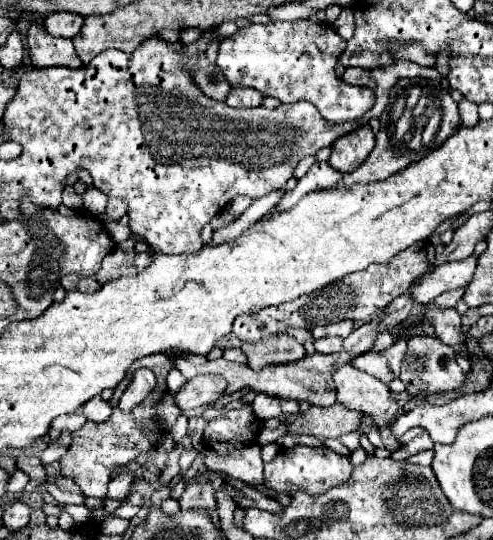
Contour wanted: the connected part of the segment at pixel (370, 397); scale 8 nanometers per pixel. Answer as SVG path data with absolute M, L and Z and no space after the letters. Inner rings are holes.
M353 362L341 364L341 368L335 370L333 380L335 380L335 384L337 384L337 400L339 400L343 406L361 410L361 412L365 412L365 416L369 416L371 420L375 420L375 424L379 424L379 428L381 428L381 436L383 436L385 448L391 450L391 452L399 450L399 448L401 448L401 442L395 440L395 438L389 434L389 430L387 430L387 424L395 418L395 412L397 412L397 408L399 408L397 402L391 398L391 390L389 390L385 384L381 384L381 380L377 380L375 376L367 376L365 372L353 368Z

